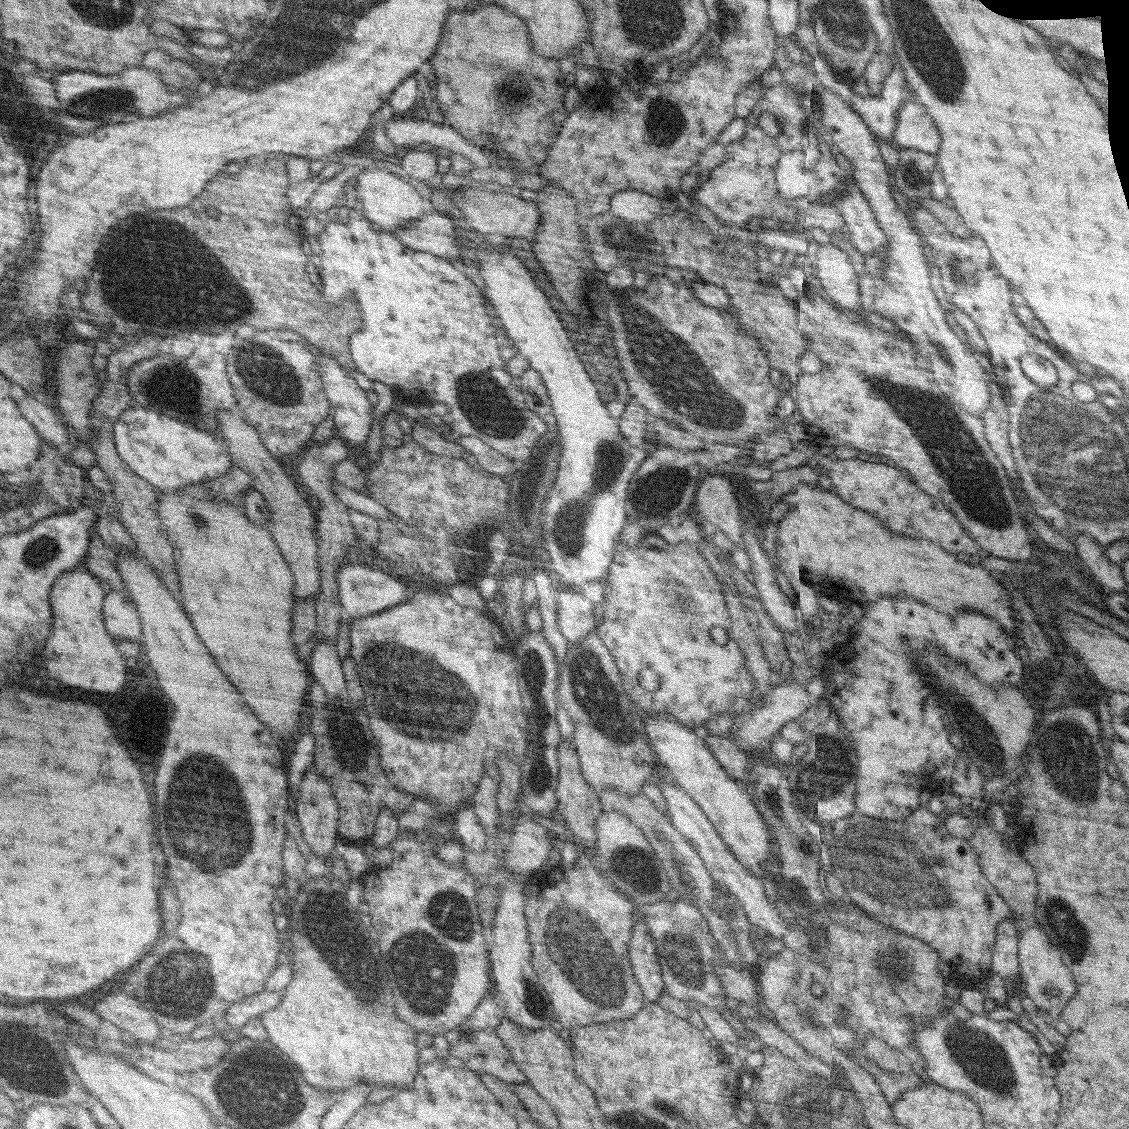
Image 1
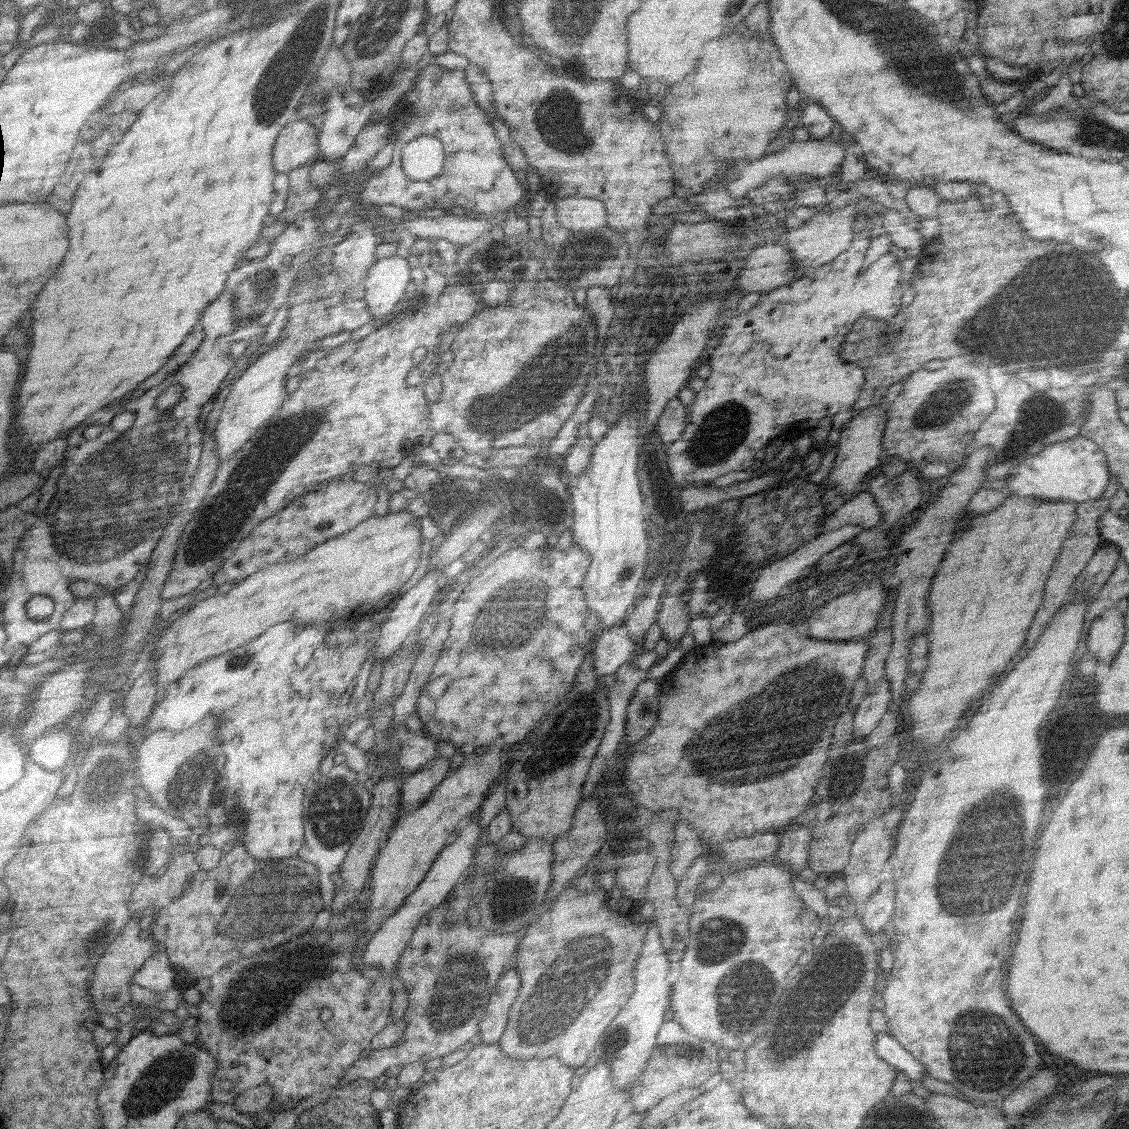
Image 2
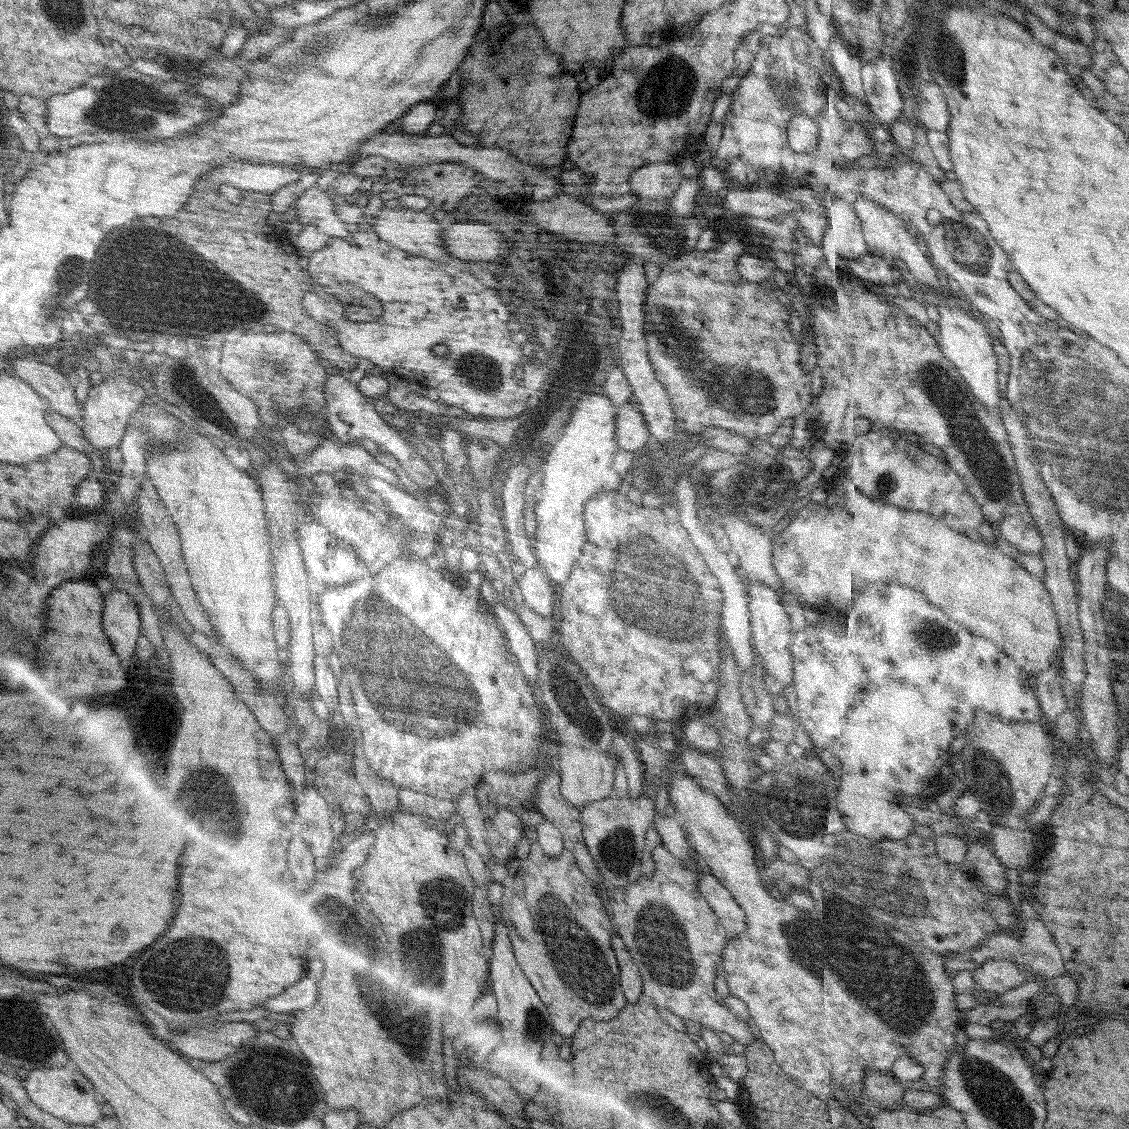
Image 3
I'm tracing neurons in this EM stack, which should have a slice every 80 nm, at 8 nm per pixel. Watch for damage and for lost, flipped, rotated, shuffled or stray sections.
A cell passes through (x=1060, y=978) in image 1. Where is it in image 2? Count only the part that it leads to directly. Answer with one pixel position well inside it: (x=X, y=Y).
(x=108, y=990)

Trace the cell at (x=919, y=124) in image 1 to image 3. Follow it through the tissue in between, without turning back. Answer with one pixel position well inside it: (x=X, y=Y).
(x=933, y=114)

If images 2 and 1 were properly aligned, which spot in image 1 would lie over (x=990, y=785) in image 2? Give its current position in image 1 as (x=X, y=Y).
(x=213, y=755)

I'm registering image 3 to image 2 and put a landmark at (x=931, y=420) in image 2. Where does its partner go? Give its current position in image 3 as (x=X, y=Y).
(x=278, y=376)

